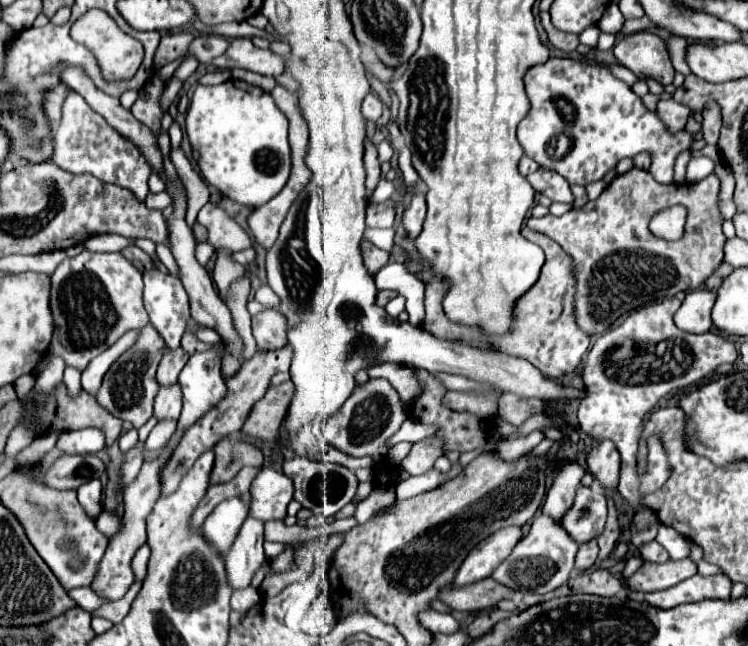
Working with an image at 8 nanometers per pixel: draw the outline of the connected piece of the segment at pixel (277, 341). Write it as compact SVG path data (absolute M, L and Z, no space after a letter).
M268 308L252 316L252 332L258 342L260 352L282 348L288 342L286 340L286 318L274 308Z

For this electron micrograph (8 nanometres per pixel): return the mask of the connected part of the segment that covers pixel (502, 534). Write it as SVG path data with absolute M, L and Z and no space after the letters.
M510 526L510 528L498 530L496 534L488 536L484 542L476 544L476 548L470 550L464 564L460 566L460 570L454 578L454 584L464 586L470 582L488 578L492 574L492 570L504 558L508 558L508 554L514 550L514 546L520 542L520 538L522 538L522 528Z

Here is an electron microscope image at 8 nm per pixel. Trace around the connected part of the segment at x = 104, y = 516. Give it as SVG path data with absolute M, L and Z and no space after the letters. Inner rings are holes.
M104 510L104 512L98 516L98 520L96 520L98 530L100 530L102 534L106 534L108 538L120 530L120 524L122 524L120 518L118 518L114 512L108 512L108 510Z

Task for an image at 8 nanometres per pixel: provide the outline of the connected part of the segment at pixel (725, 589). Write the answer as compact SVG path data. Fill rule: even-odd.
M726 574L718 576L692 576L674 588L662 592L646 594L646 602L656 608L674 608L680 604L700 602L700 600L726 600L730 596L732 580Z

